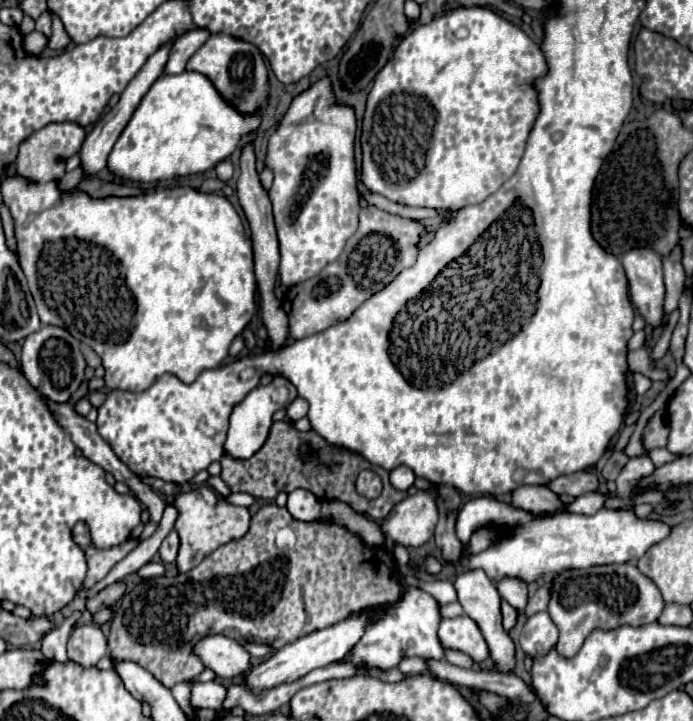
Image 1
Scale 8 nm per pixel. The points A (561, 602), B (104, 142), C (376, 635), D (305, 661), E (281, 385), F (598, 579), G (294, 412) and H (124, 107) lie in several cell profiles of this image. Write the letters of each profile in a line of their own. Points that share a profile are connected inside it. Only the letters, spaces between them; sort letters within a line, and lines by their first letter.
A F
B H
C
D
E
G

